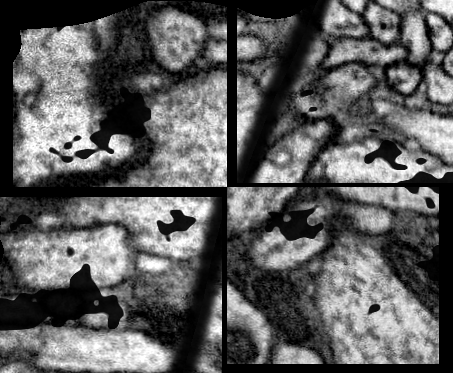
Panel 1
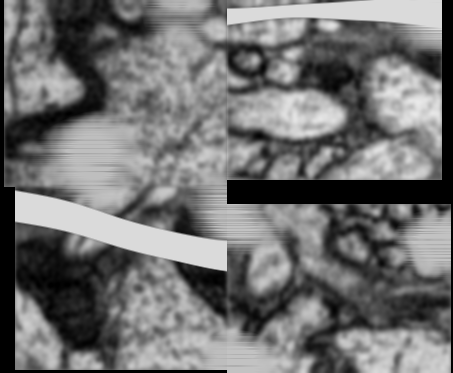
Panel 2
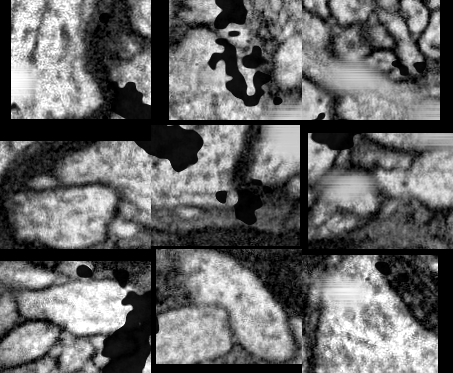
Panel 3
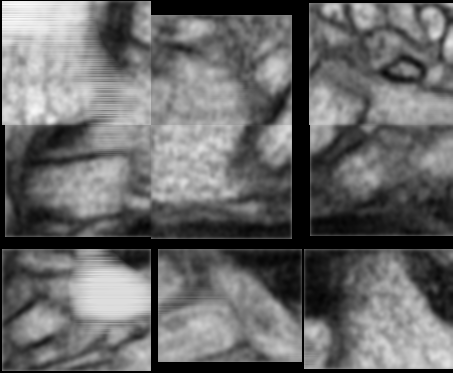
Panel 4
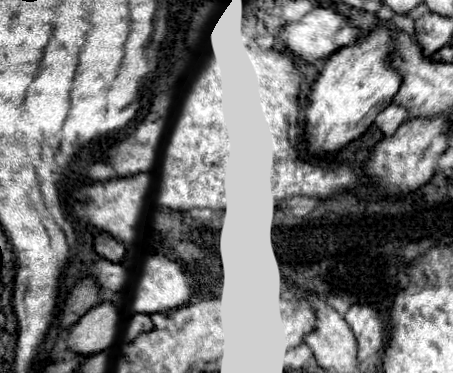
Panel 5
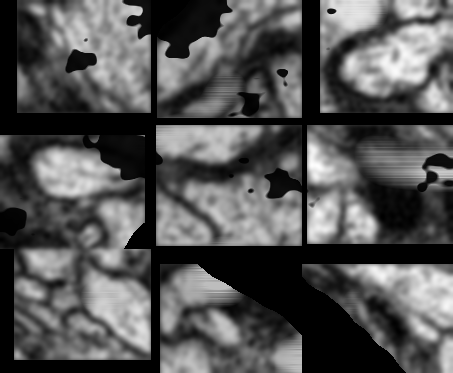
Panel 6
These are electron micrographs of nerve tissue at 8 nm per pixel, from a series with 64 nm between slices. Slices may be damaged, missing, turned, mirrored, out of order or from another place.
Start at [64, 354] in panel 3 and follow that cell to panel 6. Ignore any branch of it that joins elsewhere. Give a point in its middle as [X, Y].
[64, 299]

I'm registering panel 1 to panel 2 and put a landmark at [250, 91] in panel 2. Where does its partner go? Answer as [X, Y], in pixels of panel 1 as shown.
[76, 329]

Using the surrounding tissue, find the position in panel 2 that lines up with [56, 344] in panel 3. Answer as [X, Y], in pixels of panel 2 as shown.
[271, 153]

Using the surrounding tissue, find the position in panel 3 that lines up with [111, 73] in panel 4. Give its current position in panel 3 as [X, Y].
[121, 67]

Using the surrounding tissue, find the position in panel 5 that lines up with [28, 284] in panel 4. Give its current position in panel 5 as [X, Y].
[79, 298]

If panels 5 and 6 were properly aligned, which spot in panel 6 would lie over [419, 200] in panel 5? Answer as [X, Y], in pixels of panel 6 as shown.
[19, 199]

